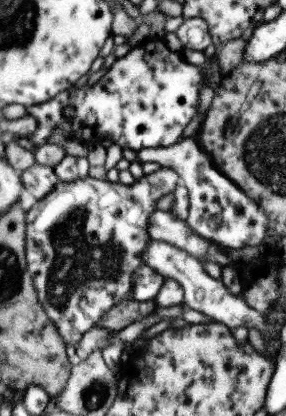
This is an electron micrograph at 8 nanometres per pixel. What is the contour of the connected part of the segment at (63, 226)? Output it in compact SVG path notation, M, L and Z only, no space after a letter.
M161 167L155 173L143 175L129 185L90 176L71 182L58 181L47 196L26 212L25 250L29 274L43 310L57 327L66 345L77 346L83 334L96 326L113 306L132 298L134 274L144 264L144 254L150 242L147 220L150 220L152 212L157 211L157 201L165 194L174 192L178 183L181 183L179 175L169 167Z

